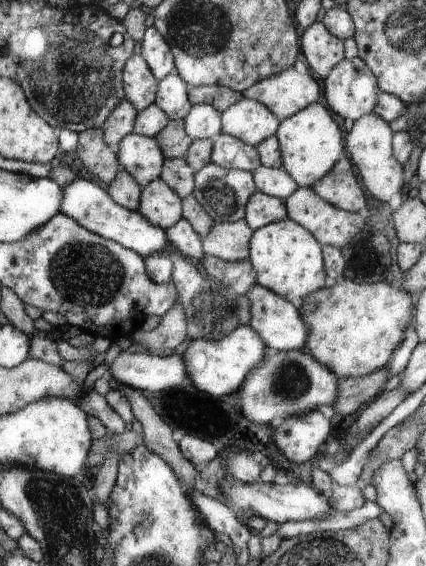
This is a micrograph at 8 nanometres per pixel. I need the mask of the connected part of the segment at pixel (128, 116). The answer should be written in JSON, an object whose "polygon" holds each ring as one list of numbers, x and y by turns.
{"polygon":[[122,100,109,116,109,119,102,124,101,130,104,134,104,140,116,149,121,141,133,133,134,120,138,114,136,106,128,100]]}

